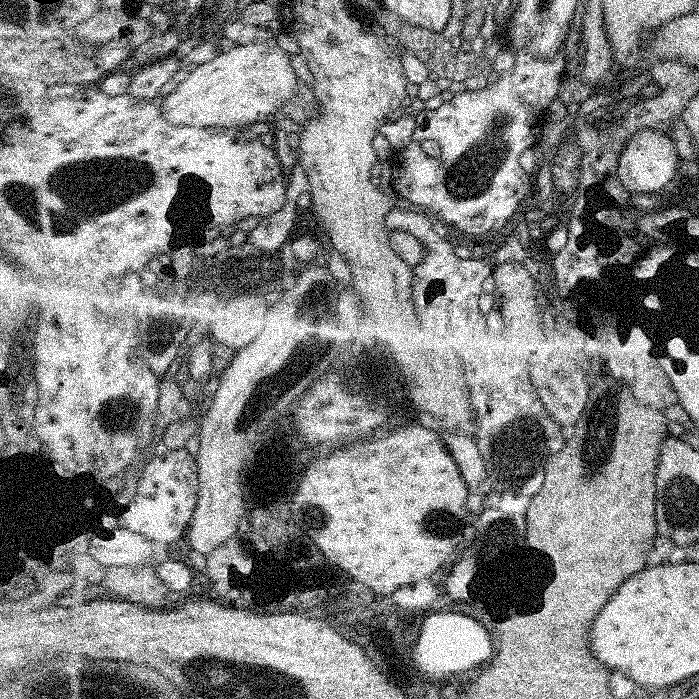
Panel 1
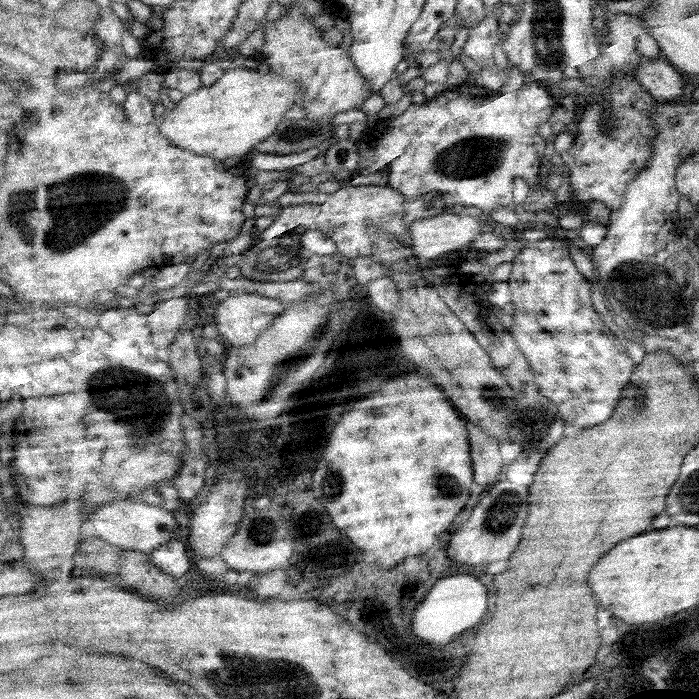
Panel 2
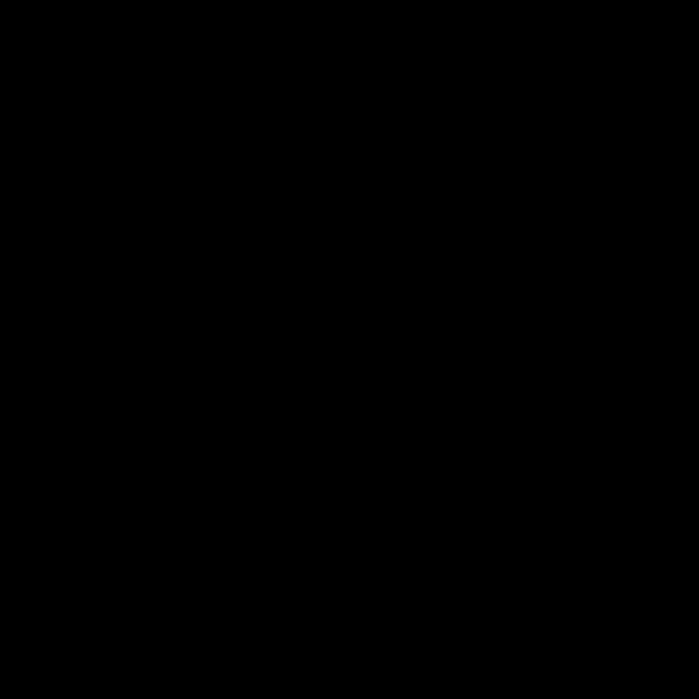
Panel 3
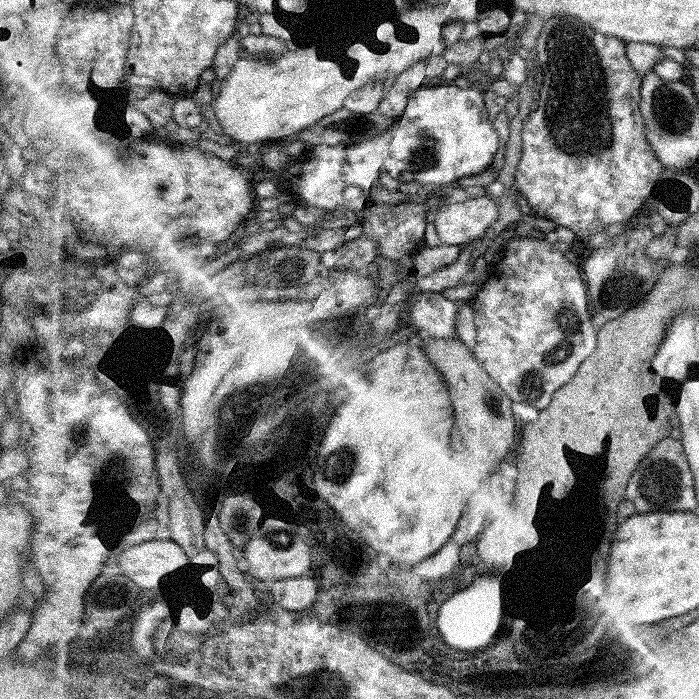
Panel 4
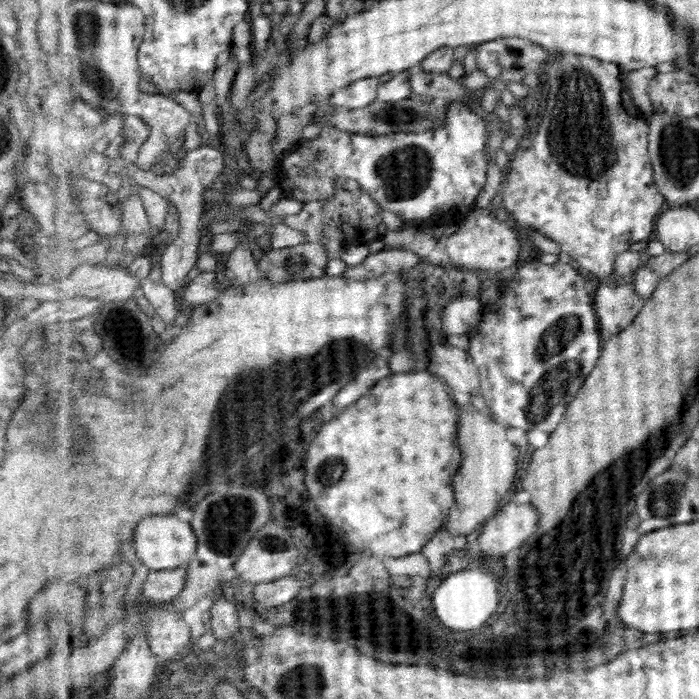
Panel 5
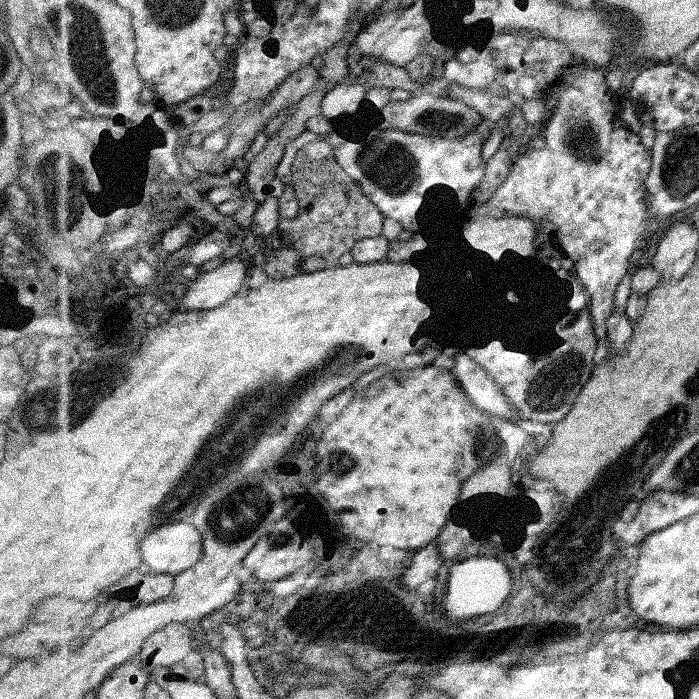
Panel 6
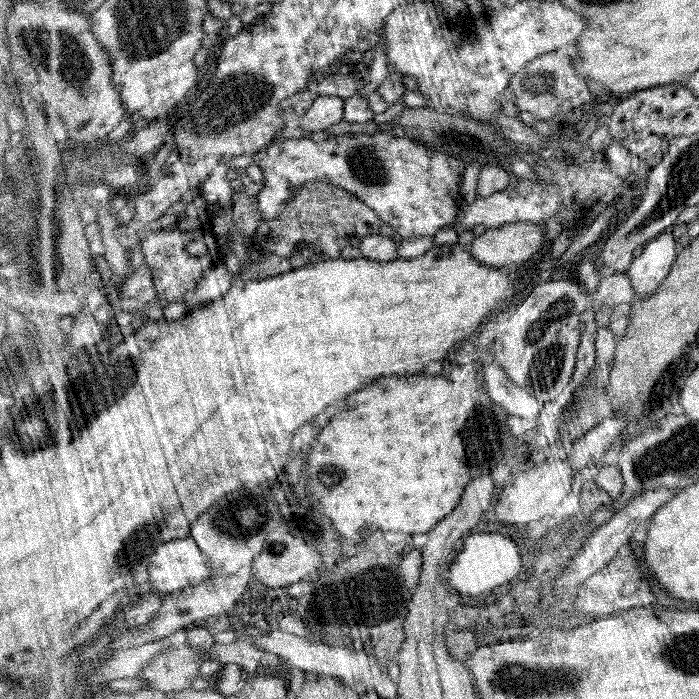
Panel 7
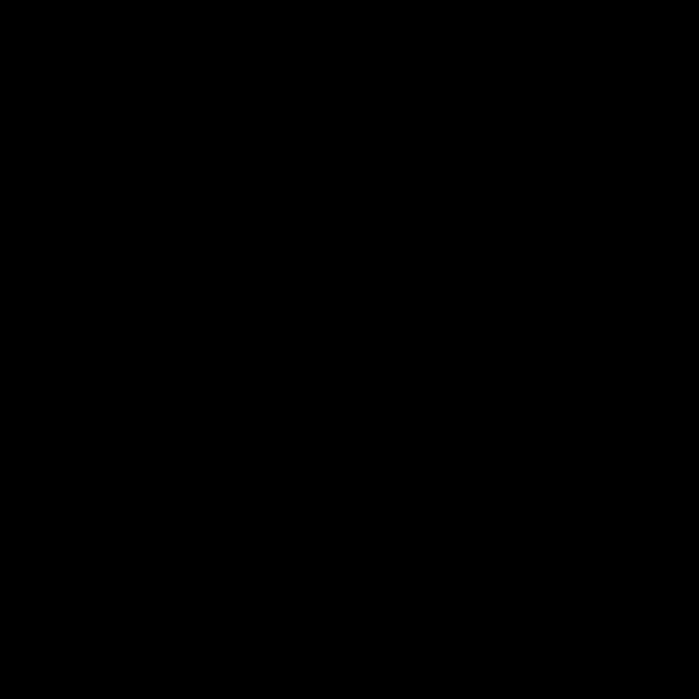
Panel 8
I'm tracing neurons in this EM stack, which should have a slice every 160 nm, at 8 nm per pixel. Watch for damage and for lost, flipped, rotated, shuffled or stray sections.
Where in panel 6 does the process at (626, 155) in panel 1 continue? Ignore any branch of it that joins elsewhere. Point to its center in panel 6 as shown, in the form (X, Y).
(678, 250)

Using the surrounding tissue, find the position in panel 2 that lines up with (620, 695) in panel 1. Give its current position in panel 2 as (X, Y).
(592, 647)

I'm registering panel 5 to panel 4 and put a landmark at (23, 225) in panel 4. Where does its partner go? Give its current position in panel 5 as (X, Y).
(28, 221)

